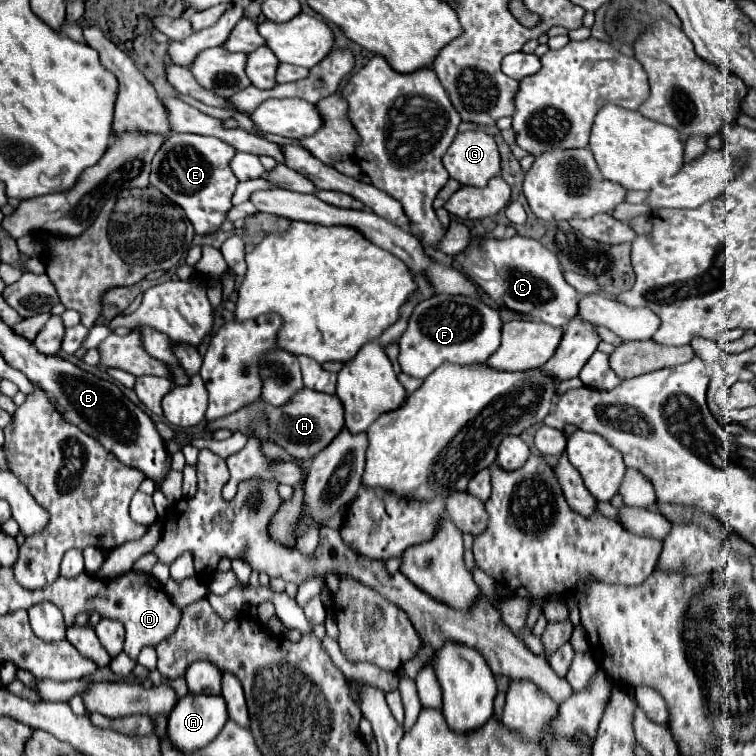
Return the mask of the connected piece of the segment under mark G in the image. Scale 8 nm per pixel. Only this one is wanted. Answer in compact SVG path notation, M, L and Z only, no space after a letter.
M484 130L458 132L442 158L450 178L466 186L486 186L486 180L500 174L496 142Z

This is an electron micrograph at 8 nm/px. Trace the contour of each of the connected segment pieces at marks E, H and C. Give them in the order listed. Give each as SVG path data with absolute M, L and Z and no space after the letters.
M172 132L172 136L160 146L152 160L150 184L172 202L182 206L196 234L216 232L218 224L224 222L224 212L228 212L232 206L230 198L238 184L228 166L234 154L236 150L218 138Z
M304 386L282 406L256 402L256 404L250 404L250 406L234 412L234 414L228 414L220 420L210 420L210 422L206 422L206 434L220 430L220 428L228 428L232 432L238 432L238 430L244 432L246 438L256 438L256 434L250 430L250 426L256 420L264 420L264 418L268 420L268 426L270 426L266 442L278 444L292 458L304 460L304 462L310 462L314 456L318 456L332 442L332 438L344 428L344 408L340 404L340 398L330 396L330 394L320 394L320 392Z
M514 236L508 240L494 240L488 238L480 244L478 252L486 256L498 268L496 280L482 280L478 276L470 276L482 292L486 292L494 302L508 306L510 310L528 314L536 320L548 322L556 328L564 328L578 316L578 292L564 280L560 262L548 248L544 248L538 240Z

